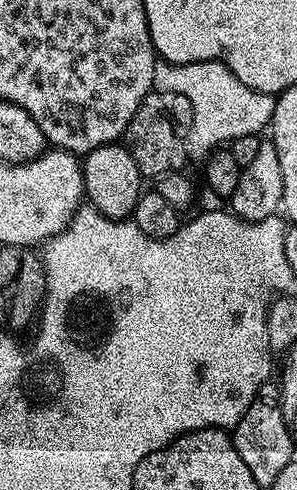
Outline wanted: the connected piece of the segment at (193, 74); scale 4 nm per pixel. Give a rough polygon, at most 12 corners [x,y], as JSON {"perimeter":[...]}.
{"perimeter":[[219,60],[156,63],[153,88],[191,107],[187,155],[204,159],[270,125],[276,97]]}

